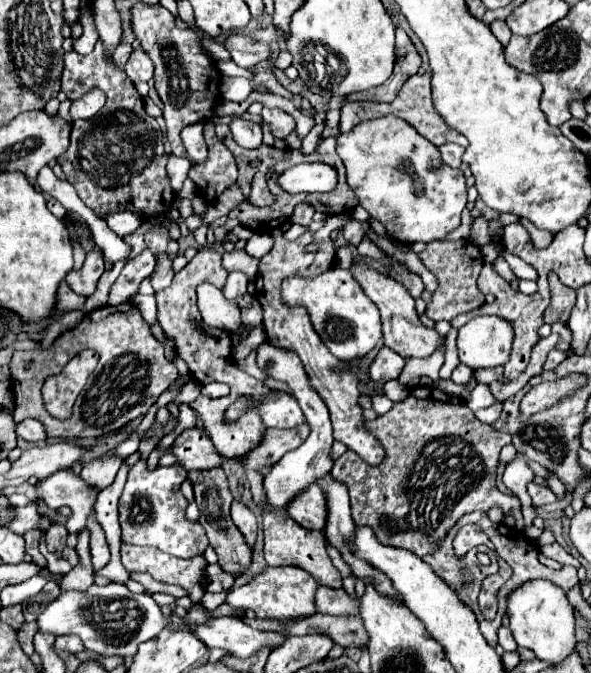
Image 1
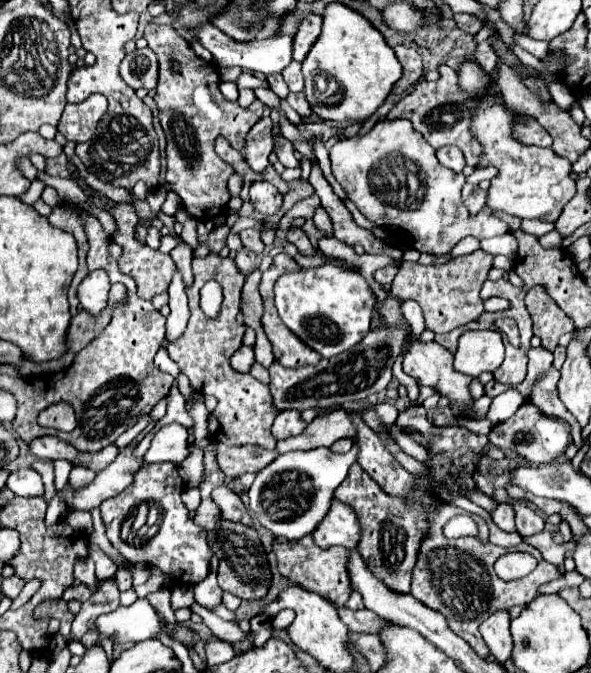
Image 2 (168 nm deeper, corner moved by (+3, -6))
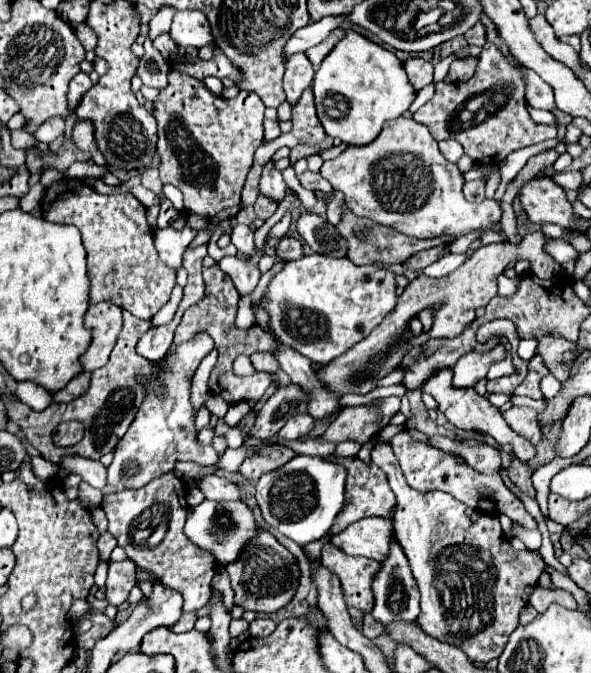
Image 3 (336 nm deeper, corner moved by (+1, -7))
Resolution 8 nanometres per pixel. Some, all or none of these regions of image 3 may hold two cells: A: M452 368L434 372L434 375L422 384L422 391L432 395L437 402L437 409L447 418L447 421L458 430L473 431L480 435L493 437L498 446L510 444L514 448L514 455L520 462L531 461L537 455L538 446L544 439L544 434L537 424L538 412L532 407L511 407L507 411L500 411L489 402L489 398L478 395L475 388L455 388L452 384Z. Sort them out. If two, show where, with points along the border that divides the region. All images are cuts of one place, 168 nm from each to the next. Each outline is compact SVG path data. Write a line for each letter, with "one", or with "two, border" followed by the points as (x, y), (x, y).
A: two, border (502, 412), (502, 418), (535, 446)

